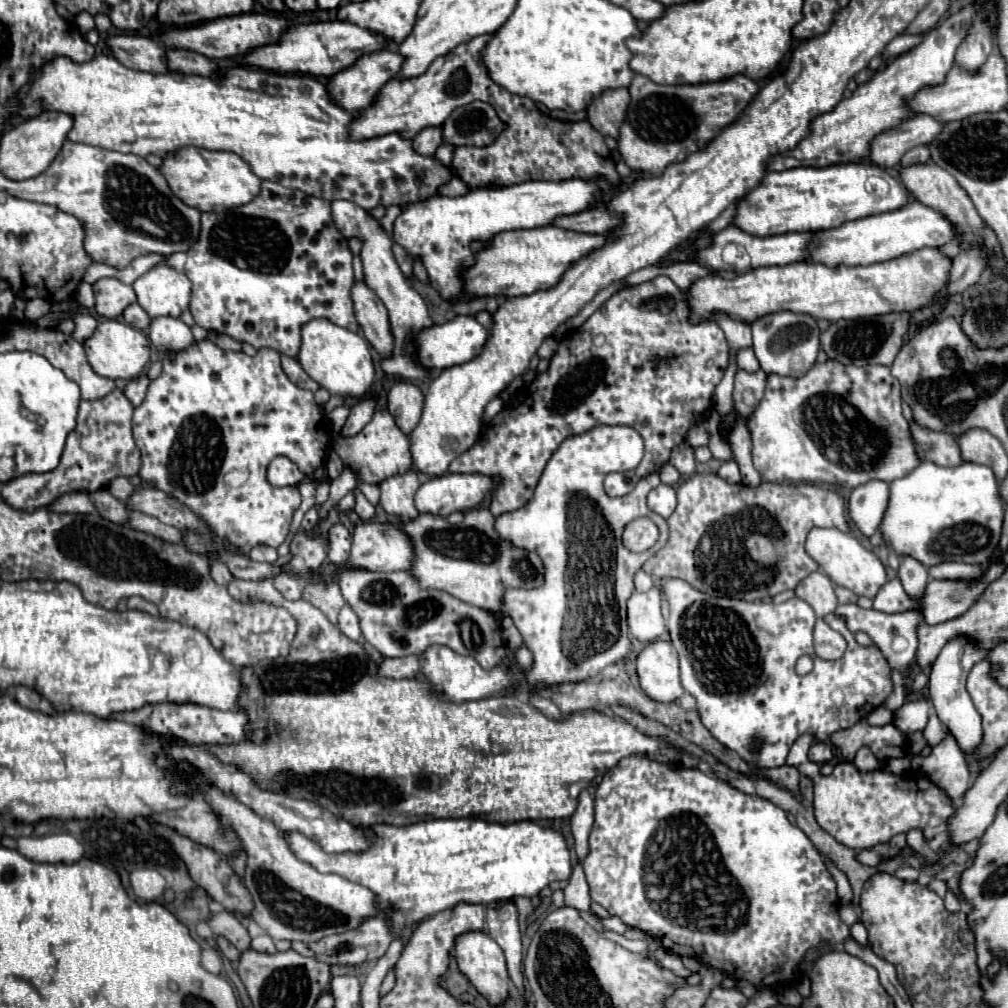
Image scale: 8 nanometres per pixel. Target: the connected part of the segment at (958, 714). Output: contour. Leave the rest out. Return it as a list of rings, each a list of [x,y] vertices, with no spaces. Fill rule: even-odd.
[[[955,636],[953,640],[949,640],[945,644],[945,648],[941,650],[941,654],[937,656],[937,660],[933,662],[931,668],[931,680],[929,680],[929,696],[933,702],[933,708],[939,716],[939,720],[951,730],[951,734],[955,736],[959,748],[963,752],[973,752],[983,738],[981,732],[981,716],[975,710],[969,692],[965,690],[965,678],[969,674],[969,670],[973,668],[973,664],[977,664],[979,660],[983,660],[991,650],[979,648],[977,642],[969,636]]]

